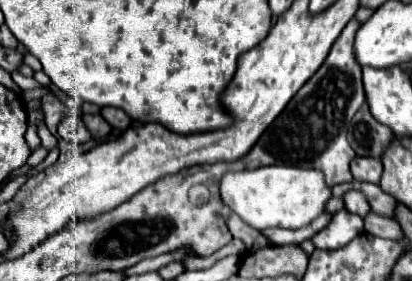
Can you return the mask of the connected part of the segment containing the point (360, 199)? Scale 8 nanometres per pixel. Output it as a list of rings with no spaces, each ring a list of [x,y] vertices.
[[[350,190],[344,194],[344,202],[346,202],[346,210],[350,210],[352,214],[358,216],[366,216],[370,212],[370,204],[366,200],[366,196],[360,190]]]

